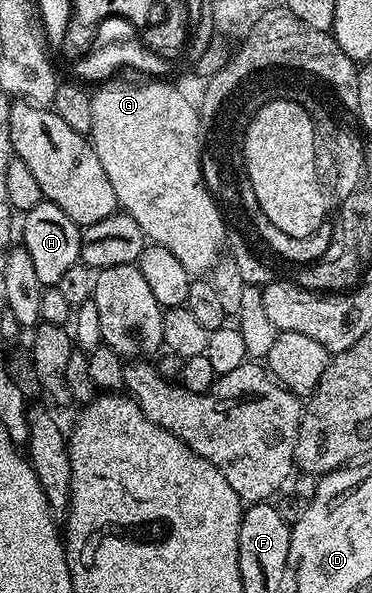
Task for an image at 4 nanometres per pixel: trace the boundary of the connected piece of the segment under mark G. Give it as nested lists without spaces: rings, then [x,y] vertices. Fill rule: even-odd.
[[[139,75],[135,77],[136,81],[130,81],[123,76],[108,78],[96,88],[99,89],[96,93],[90,94],[92,125],[89,140],[97,151],[97,159],[101,159],[101,167],[105,167],[105,175],[109,175],[118,208],[137,219],[137,227],[141,227],[148,242],[173,251],[185,271],[192,275],[210,274],[221,260],[219,252],[229,229],[219,229],[219,217],[215,217],[219,205],[203,183],[201,125],[188,109],[181,89],[174,84],[171,86],[165,81],[167,79]]]

